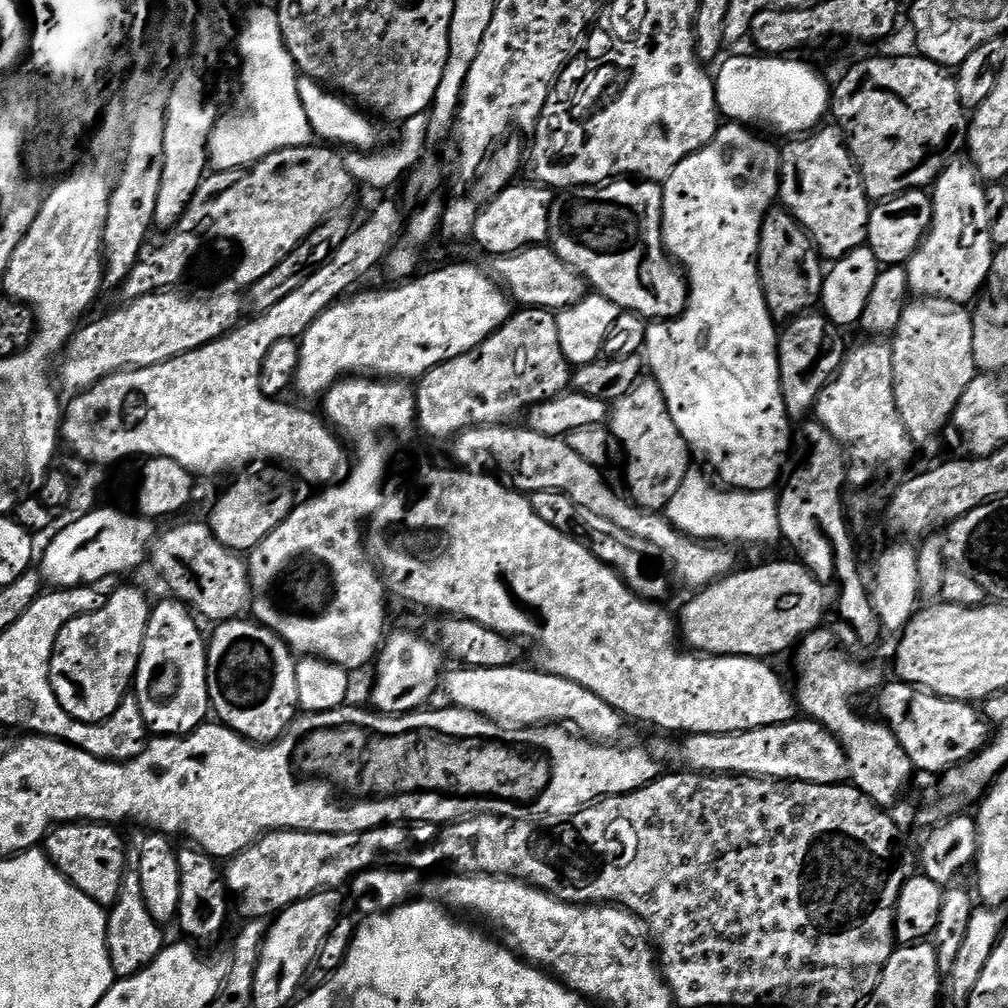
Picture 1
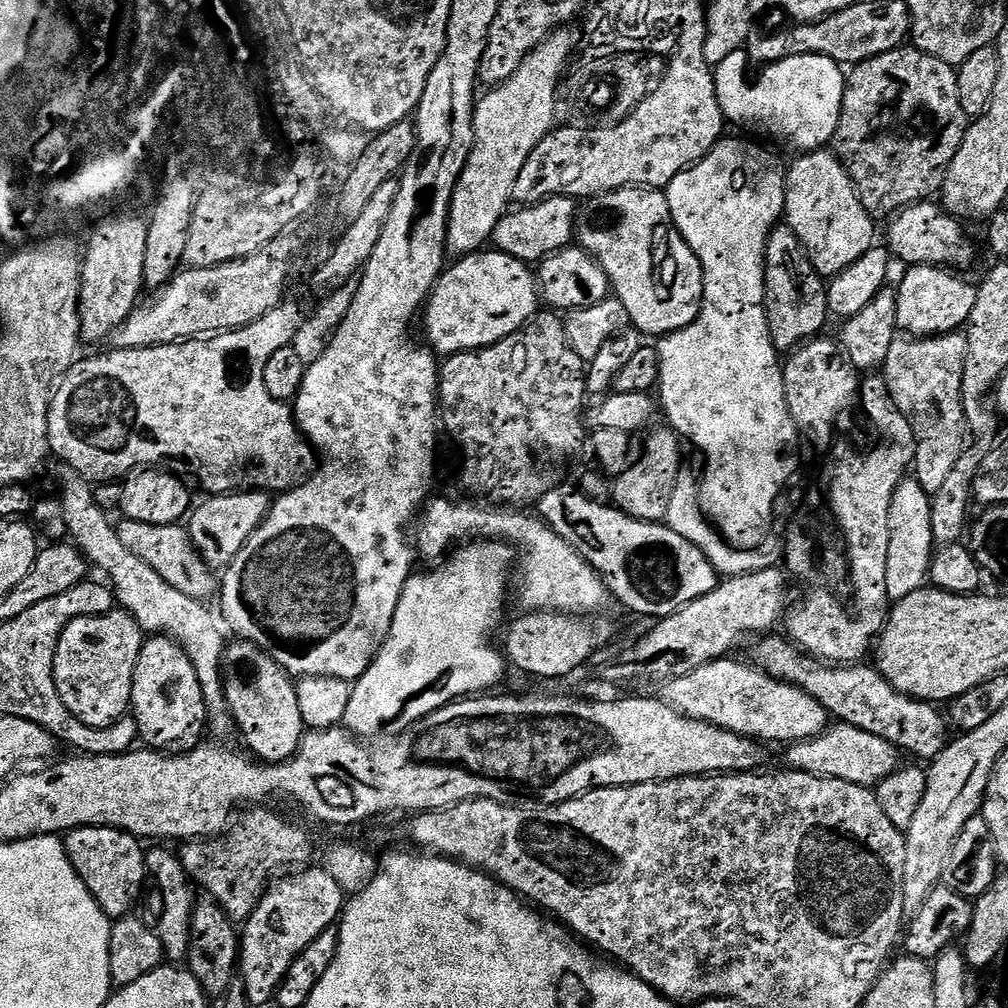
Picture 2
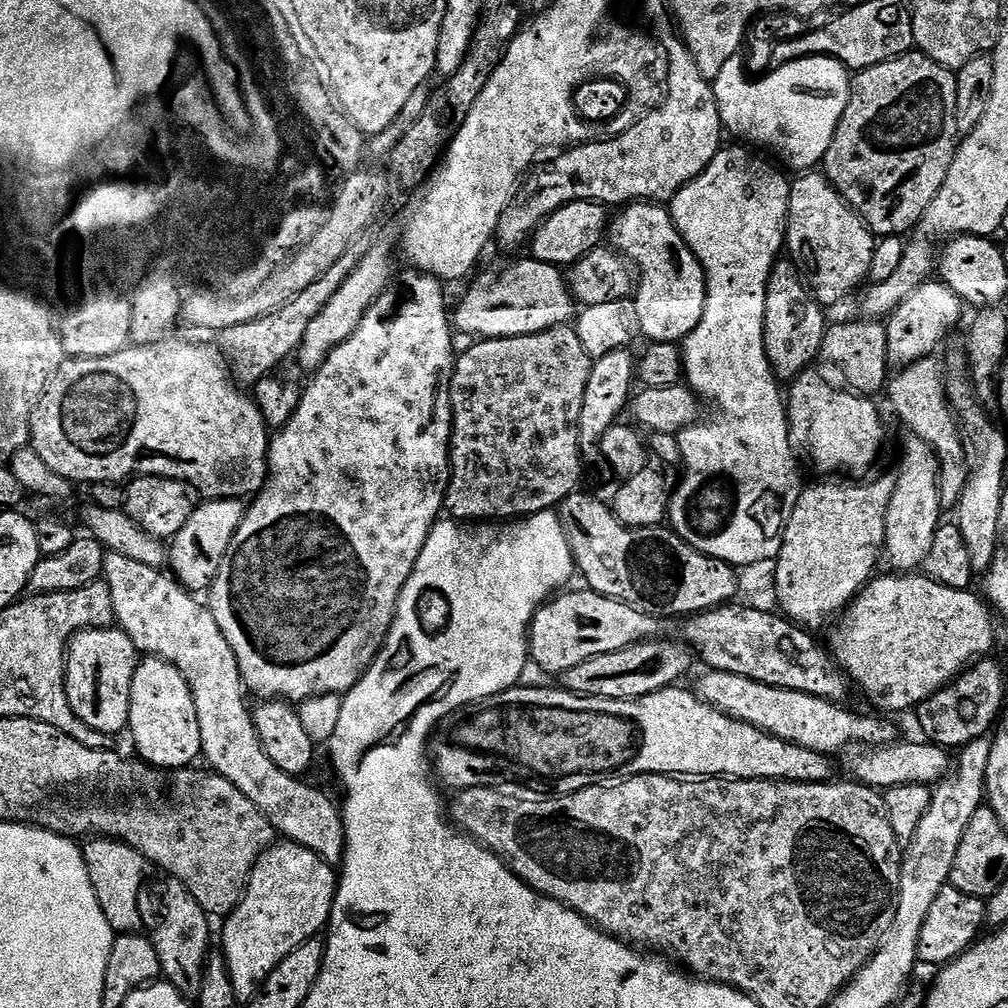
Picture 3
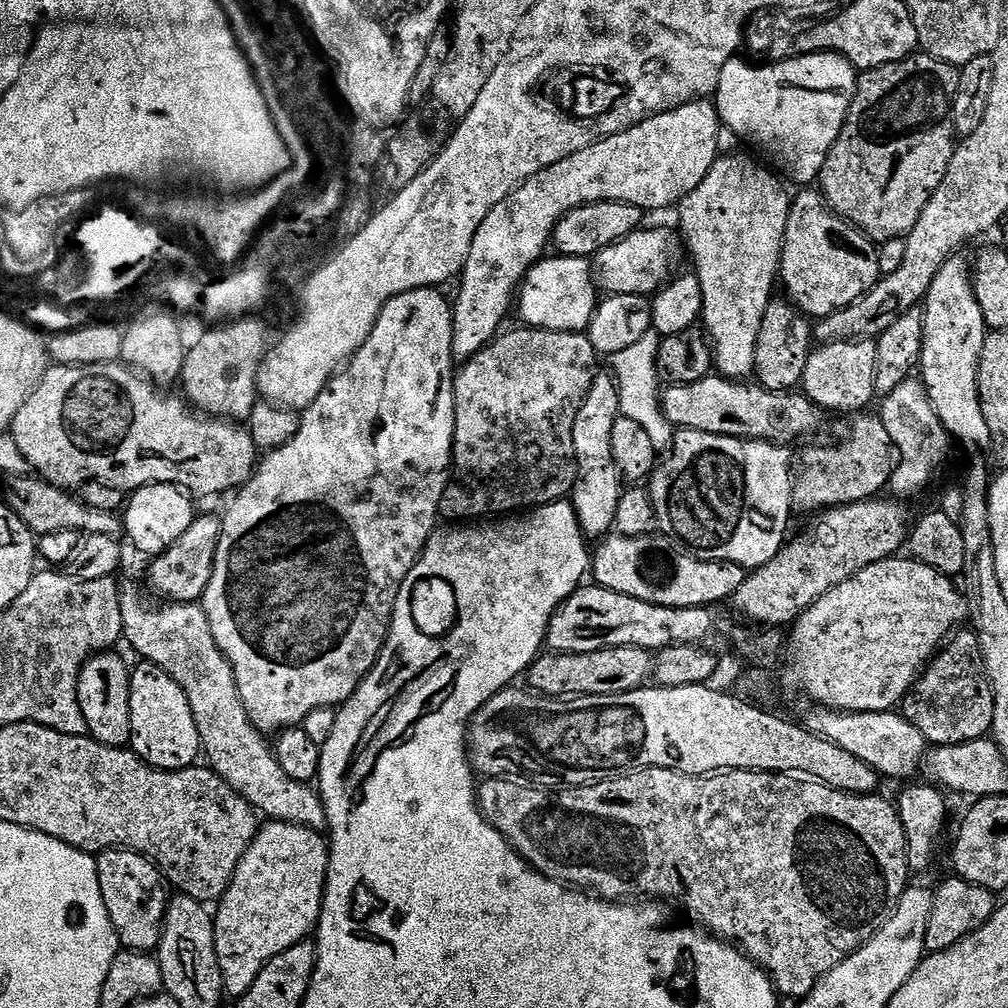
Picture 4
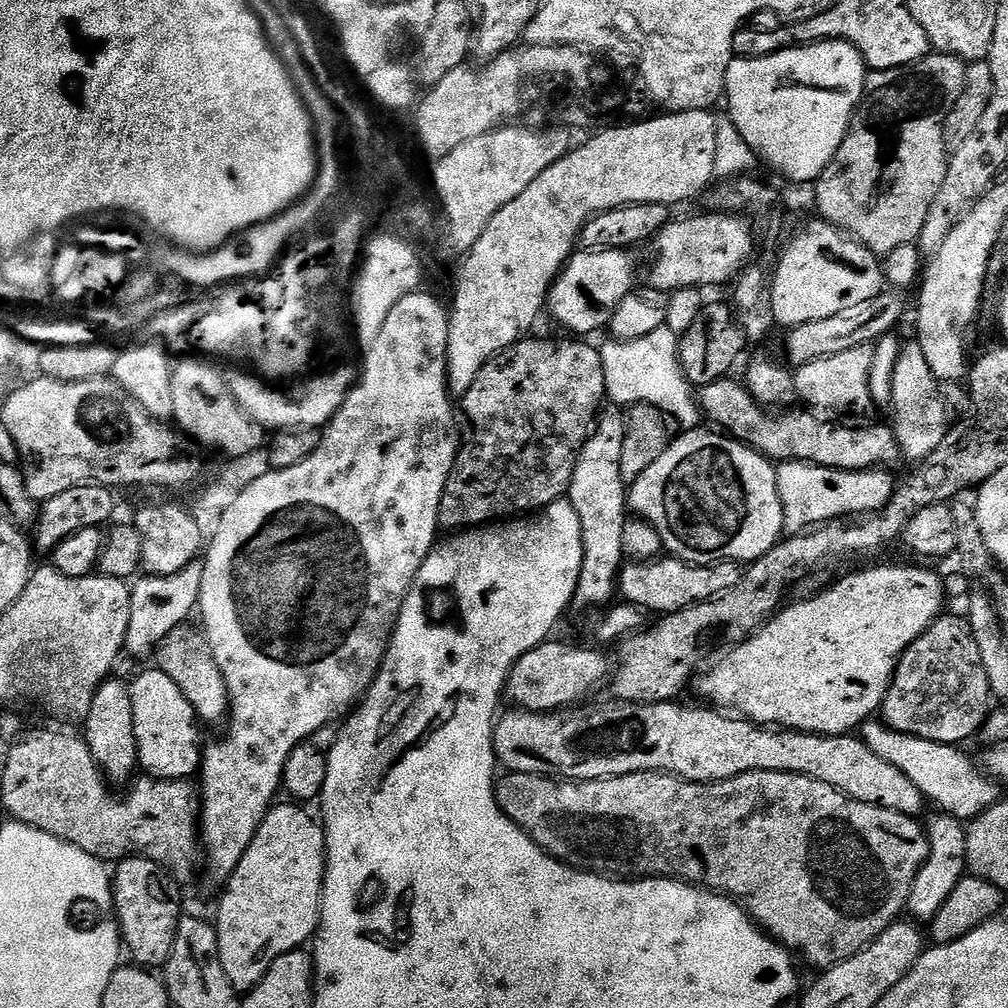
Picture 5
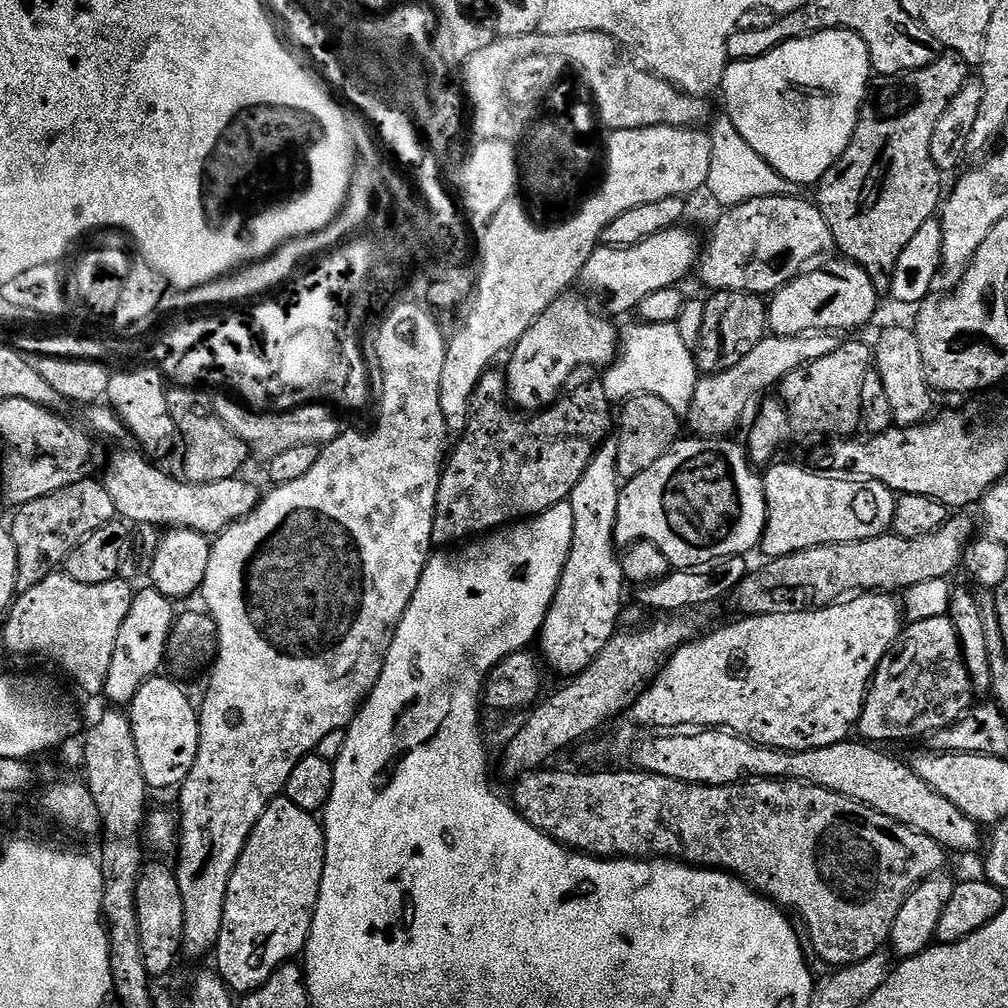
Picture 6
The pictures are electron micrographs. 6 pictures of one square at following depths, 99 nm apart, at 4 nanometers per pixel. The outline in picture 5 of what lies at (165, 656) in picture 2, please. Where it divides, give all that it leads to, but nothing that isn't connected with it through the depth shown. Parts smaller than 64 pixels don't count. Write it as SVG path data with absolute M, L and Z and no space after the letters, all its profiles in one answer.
M151 670L144 672L136 681L131 681L132 714L134 720L134 738L136 739L136 759L139 767L154 780L186 780L197 775L202 755L200 732L196 729L198 717L196 711L186 702L186 694L174 686L174 682L165 672Z

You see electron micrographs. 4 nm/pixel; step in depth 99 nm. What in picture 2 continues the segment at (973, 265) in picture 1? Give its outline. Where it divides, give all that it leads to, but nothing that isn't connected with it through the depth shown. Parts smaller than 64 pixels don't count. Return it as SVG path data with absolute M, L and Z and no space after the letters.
M917 264L909 267L895 289L898 302L897 329L912 338L947 336L949 332L963 329L974 310L977 285L963 280L963 275L944 266Z

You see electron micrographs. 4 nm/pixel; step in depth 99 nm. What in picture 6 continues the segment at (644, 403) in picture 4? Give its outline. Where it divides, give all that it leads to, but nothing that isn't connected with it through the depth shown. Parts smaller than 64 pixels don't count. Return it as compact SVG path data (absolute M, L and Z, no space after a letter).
M634 320L634 323L626 325L618 334L620 351L616 359L605 369L601 380L610 404L622 404L637 394L654 395L666 404L679 416L687 415L692 407L692 396L696 389L700 373L697 370L693 349L686 346L682 336L678 332L676 324L672 323L648 323Z

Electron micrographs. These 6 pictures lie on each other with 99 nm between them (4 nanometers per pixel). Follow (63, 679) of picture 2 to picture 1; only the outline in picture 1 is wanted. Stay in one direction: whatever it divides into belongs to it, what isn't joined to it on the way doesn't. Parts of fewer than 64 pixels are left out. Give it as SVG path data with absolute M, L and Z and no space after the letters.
M120 588L113 596L109 595L98 610L82 614L64 624L50 662L50 682L66 714L87 724L101 724L114 715L125 696L129 695L136 679L136 667L142 654L142 642L146 638L146 626L152 609L153 605L148 604L142 589Z

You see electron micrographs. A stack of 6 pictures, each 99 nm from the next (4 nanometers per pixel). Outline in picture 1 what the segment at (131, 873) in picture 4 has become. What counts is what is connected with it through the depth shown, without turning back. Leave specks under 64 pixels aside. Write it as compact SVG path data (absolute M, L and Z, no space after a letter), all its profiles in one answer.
M77 822L61 824L46 836L46 851L53 864L66 879L94 903L111 906L120 898L120 887L129 867L128 856L124 853L124 840L117 829L110 824Z

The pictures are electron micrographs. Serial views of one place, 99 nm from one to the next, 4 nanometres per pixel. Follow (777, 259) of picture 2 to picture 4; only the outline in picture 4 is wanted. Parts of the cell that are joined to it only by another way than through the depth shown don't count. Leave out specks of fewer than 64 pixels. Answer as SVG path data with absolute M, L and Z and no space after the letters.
M773 298L762 314L762 326L756 343L755 379L768 392L790 392L799 389L804 382L806 362L814 347L814 328L791 300Z

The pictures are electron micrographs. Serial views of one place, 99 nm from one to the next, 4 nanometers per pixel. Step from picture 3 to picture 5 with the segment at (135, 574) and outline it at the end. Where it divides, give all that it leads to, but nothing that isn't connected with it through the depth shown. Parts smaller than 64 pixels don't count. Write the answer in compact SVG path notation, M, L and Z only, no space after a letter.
M178 627L160 641L154 652L155 667L159 671L165 672L174 682L174 686L178 686L178 690L182 690L182 694L186 694L186 702L190 702L190 706L196 711L196 715L201 721L223 721L230 711L224 676L214 662L208 639L204 637L203 631L196 629L195 632L194 629L188 627Z

